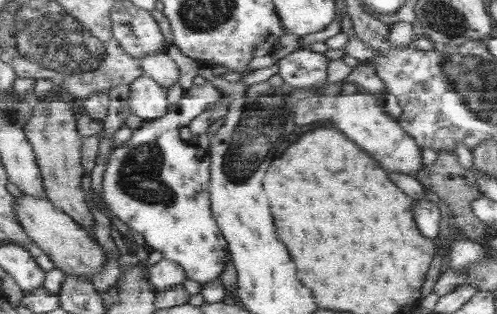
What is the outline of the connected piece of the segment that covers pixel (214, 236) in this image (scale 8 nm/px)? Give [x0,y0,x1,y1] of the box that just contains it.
[102,82,232,285]

